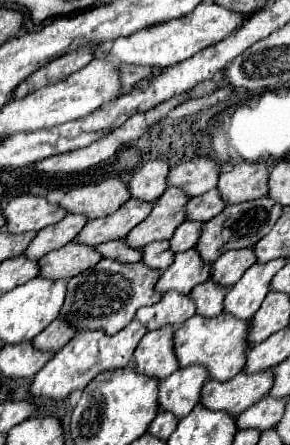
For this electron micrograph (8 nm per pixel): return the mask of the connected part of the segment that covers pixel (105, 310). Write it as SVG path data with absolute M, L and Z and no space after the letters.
M103 258L95 268L89 268L69 280L69 294L63 304L61 316L67 318L79 330L103 328L107 334L117 334L135 318L135 312L141 306L155 304L161 300L161 294L155 290L159 276L161 270L149 268L143 262L121 264L117 260Z

